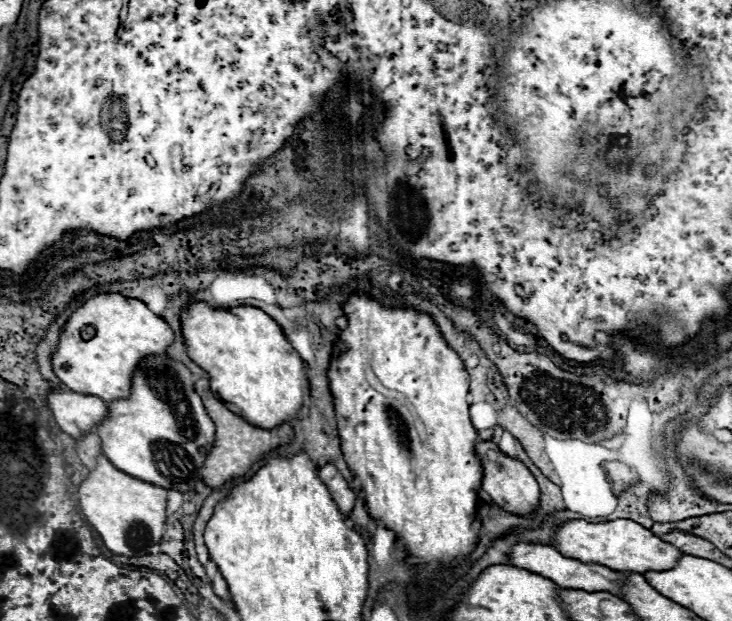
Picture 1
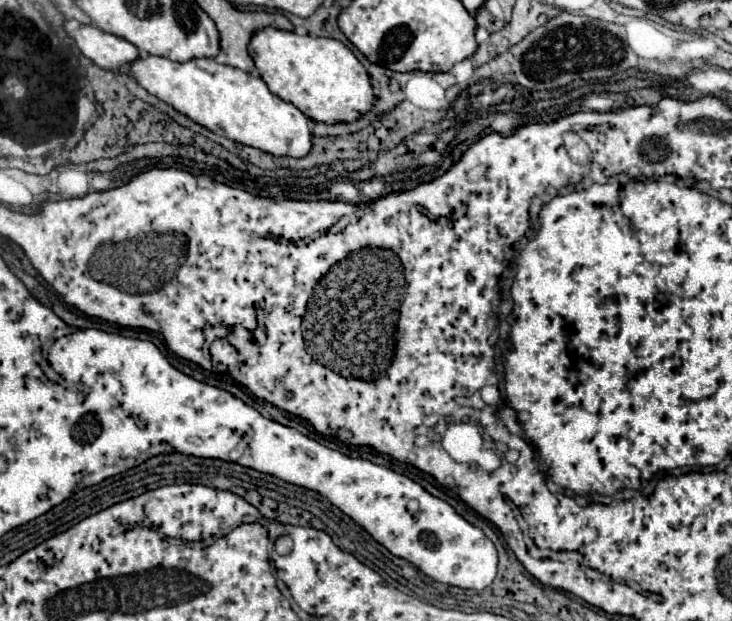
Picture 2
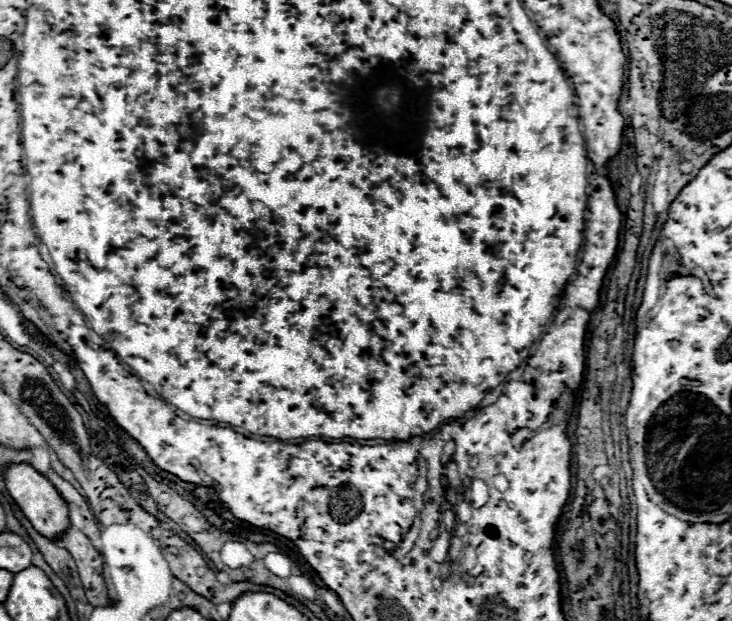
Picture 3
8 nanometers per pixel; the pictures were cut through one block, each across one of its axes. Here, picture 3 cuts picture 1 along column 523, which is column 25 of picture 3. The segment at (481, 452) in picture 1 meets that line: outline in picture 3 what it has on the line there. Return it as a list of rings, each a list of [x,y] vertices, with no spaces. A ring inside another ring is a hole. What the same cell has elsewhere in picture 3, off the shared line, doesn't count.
[[[12,464],[12,466],[8,466],[4,470],[4,482],[6,482],[8,494],[14,498],[14,502],[20,506],[24,516],[32,522],[32,526],[42,536],[54,540],[70,524],[66,502],[60,498],[58,490],[52,486],[52,482],[46,476],[42,476],[38,470],[34,470],[30,464]]]

